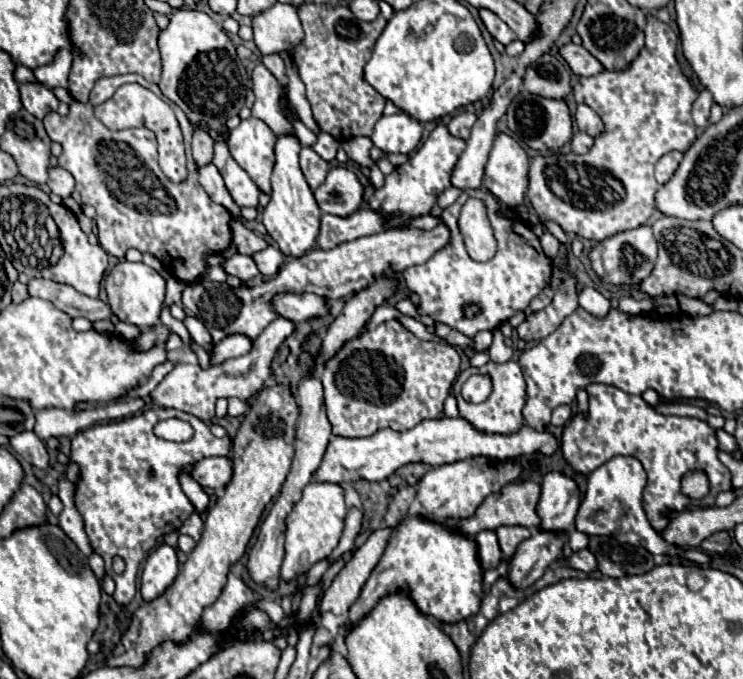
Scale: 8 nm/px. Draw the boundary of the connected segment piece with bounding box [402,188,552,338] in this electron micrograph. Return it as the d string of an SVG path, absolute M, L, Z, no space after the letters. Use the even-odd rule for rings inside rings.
M486 188L464 190L462 196L452 206L442 210L442 222L448 224L448 228L452 228L452 240L448 248L444 248L444 252L436 252L436 256L432 256L432 260L428 260L426 264L412 266L402 272L408 290L420 296L420 304L416 306L418 314L426 314L436 322L444 322L450 328L460 330L468 338L474 338L480 330L494 330L502 322L512 318L516 312L526 310L532 298L536 298L550 284L552 276L552 260L544 254L540 240L520 220L496 216L498 206L500 206L498 200ZM468 198L482 200L488 214L492 214L492 228L494 238L498 242L498 250L496 256L484 264L468 258L458 228L458 216ZM468 302L476 302L482 314L468 320L462 312L462 306Z

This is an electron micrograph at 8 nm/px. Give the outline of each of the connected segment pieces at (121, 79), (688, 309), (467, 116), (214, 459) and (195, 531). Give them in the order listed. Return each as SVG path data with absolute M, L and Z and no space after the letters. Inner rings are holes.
M124 74L124 76L112 76L112 78L100 78L98 82L96 82L96 104L98 104L98 98L102 98L104 100L104 96L106 96L106 100L110 98L110 94L114 94L116 92L116 88L120 88L122 84L128 84L128 82L138 82L140 86L144 86L144 88L148 88L148 90L152 90L156 96L162 96L162 92L160 92L160 88L156 86L156 84L150 84L150 82L146 82L140 74Z
M672 294L672 296L676 296L676 300L680 302L680 310L688 316L708 316L708 314L714 312L712 304L706 304L700 298L690 298L690 296L684 296L684 294Z
M460 112L456 116L452 116L452 120L448 122L448 130L452 132L452 136L458 136L462 140L466 140L470 136L470 130L476 122L476 114L472 112Z
M210 456L208 460L200 460L200 464L194 466L192 476L204 488L224 490L232 478L232 460L228 456Z
M194 512L182 526L180 526L180 534L188 534L192 536L194 540L200 540L202 536L202 528L204 528L204 522L202 522L202 516L198 512Z

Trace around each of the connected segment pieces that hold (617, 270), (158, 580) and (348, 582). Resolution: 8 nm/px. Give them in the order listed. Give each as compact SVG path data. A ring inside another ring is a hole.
M638 226L632 230L616 232L616 234L608 236L606 240L598 242L588 252L588 258L590 258L590 264L592 264L594 272L598 274L598 278L604 280L606 284L638 286L644 278L650 276L650 272L656 264L656 254L658 254L658 244L652 236L652 228L650 226Z
M162 544L154 548L144 564L140 576L140 592L144 602L152 602L172 586L172 580L178 576L178 560L172 546Z
M394 528L374 530L368 540L354 552L354 556L346 562L346 566L336 574L328 590L324 590L320 598L318 612L334 612L336 616L344 614L360 596L364 582L368 580L372 568L378 564L380 556L384 554L386 542Z

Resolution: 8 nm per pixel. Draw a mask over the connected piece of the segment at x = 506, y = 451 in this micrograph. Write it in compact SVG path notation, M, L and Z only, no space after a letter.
M442 418L442 420L424 420L408 432L392 432L384 428L368 438L342 438L334 436L328 444L328 450L322 458L320 468L316 470L318 482L358 482L358 480L386 480L392 472L408 462L420 462L428 466L440 466L472 456L486 456L496 460L510 460L516 456L552 454L558 448L556 438L550 432L538 432L534 428L522 426L516 434L484 434L474 430L464 418Z

